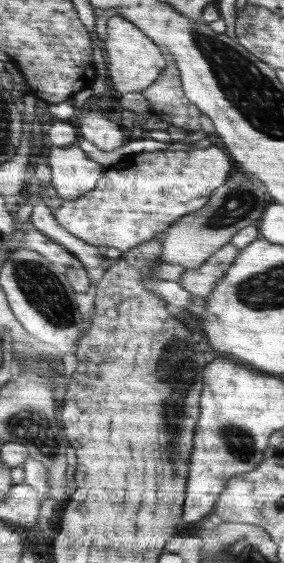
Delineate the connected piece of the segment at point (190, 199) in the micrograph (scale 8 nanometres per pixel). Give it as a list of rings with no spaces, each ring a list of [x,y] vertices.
[[[216,145],[202,148],[202,150],[172,151],[172,152],[144,152],[144,154],[129,155],[122,158],[116,166],[109,166],[100,175],[97,185],[76,200],[62,200],[62,206],[53,211],[54,219],[72,233],[72,235],[99,247],[118,248],[122,252],[133,249],[143,242],[154,239],[156,234],[180,217],[200,210],[208,204],[210,194],[220,189],[228,181],[228,172],[232,168],[230,158],[224,150]]]

